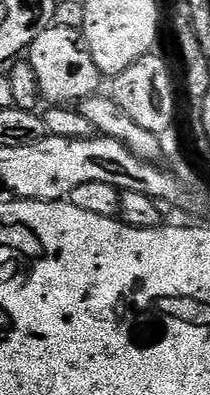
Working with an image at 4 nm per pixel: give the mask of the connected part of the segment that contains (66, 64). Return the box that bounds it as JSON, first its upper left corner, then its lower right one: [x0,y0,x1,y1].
[27,27,103,105]

